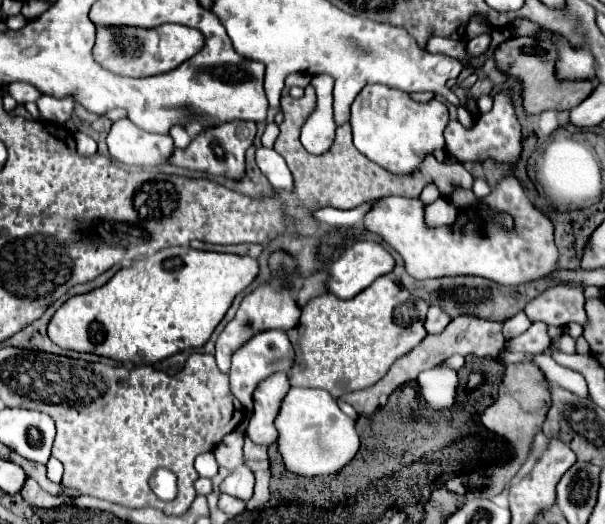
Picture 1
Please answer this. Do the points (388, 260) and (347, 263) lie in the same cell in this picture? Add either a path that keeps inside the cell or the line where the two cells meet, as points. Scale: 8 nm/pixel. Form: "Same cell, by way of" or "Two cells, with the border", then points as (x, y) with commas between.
Same cell, by way of (368, 257)

